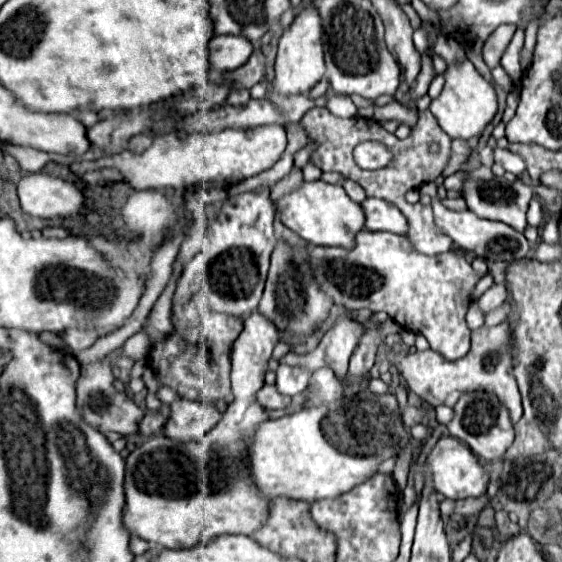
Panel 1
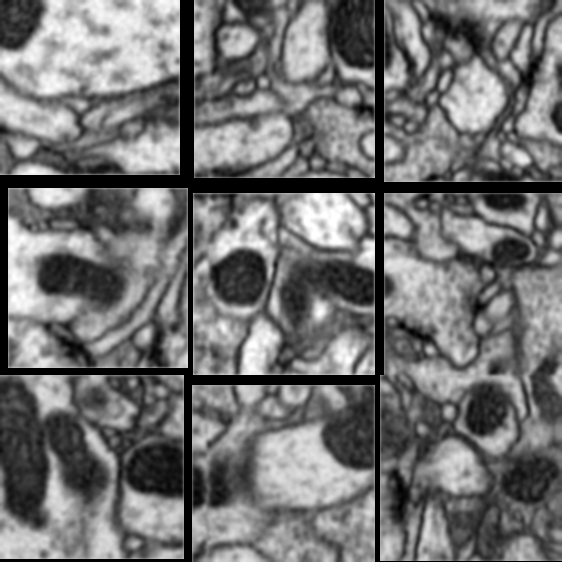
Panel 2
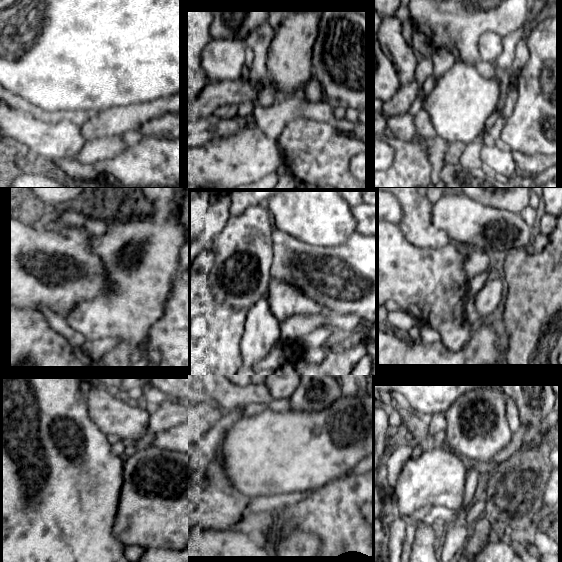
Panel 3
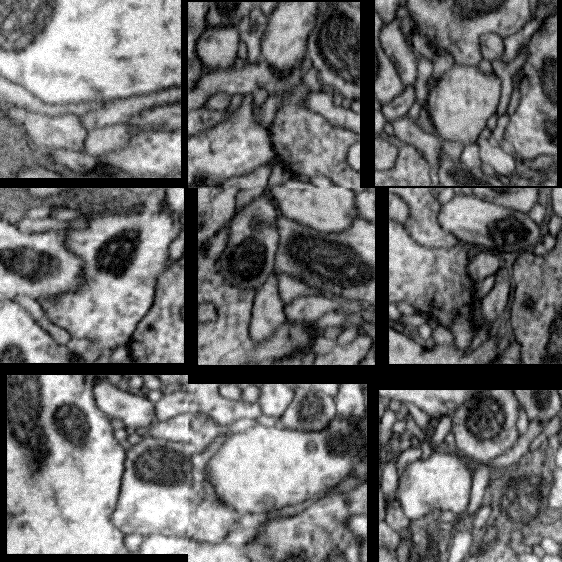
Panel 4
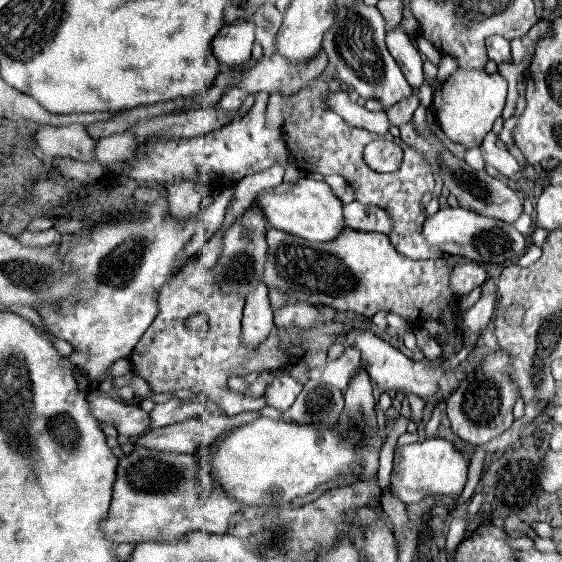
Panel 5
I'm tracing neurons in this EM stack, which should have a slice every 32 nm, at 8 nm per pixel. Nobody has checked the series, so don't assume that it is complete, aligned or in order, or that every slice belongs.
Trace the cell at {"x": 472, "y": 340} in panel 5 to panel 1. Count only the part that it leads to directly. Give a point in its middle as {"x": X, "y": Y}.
{"x": 499, "y": 292}

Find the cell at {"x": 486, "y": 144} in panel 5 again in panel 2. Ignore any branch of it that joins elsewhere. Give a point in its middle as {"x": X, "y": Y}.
{"x": 520, "y": 157}

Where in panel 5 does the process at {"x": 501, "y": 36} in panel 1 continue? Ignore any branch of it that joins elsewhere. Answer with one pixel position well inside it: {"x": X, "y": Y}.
{"x": 499, "y": 50}

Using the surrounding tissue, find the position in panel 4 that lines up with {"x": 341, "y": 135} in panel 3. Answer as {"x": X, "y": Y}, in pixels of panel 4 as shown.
{"x": 336, "y": 126}

